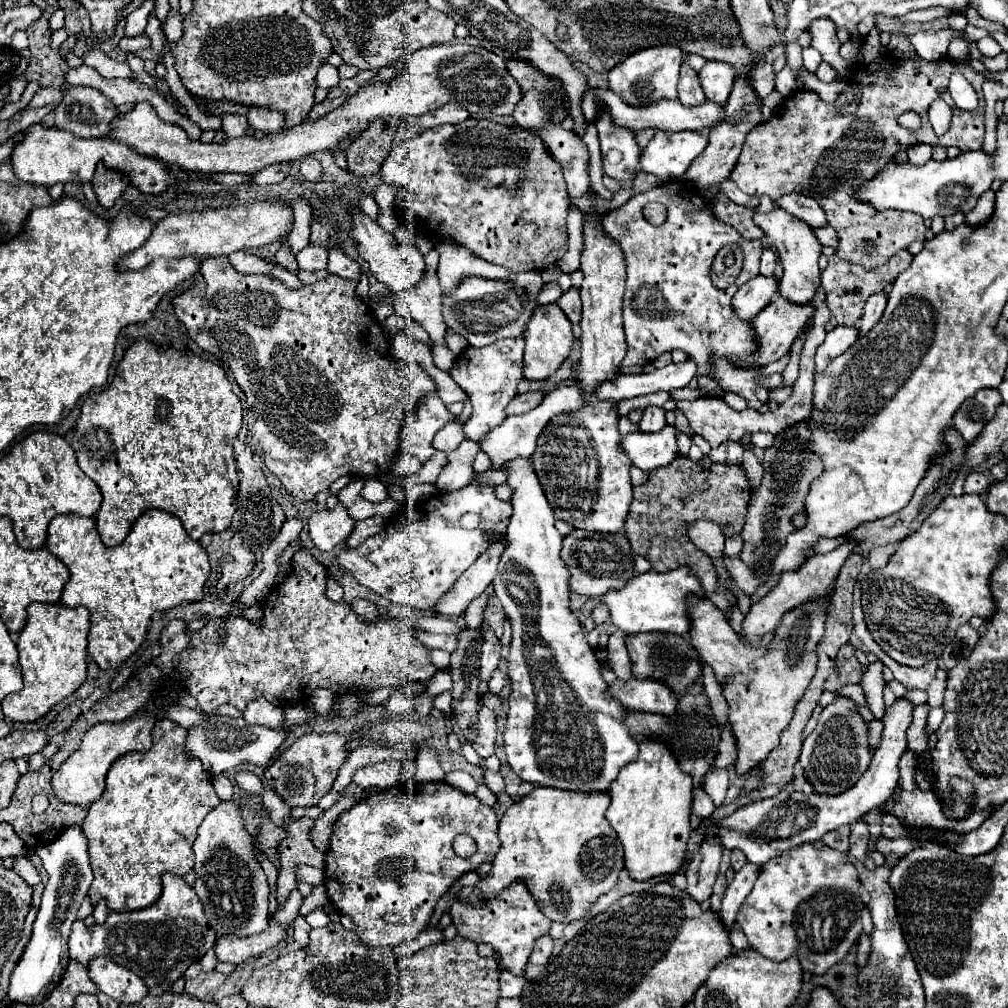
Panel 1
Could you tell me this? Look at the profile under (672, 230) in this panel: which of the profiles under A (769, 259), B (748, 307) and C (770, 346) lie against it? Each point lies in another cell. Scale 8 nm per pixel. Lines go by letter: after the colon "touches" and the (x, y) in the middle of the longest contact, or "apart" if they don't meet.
A: touches (759, 260)
B: touches (734, 294)
C: touches (755, 340)

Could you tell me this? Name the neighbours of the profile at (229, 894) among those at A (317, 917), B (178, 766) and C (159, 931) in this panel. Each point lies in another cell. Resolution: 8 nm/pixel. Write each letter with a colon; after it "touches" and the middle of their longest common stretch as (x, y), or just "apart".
A: apart
B: touches (197, 833)
C: touches (204, 911)

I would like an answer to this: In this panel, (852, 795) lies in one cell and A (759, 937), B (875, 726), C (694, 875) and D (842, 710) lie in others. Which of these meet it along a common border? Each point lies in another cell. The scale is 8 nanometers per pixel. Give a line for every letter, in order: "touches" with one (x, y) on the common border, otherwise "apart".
A: touches (789, 850)
B: touches (880, 735)
C: touches (717, 838)
D: touches (849, 787)

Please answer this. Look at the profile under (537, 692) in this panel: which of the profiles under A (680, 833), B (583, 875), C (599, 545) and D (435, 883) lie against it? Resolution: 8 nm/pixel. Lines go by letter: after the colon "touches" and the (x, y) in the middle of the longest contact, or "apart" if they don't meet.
A: touches (626, 764)
B: touches (571, 791)
C: touches (566, 566)
D: apart

